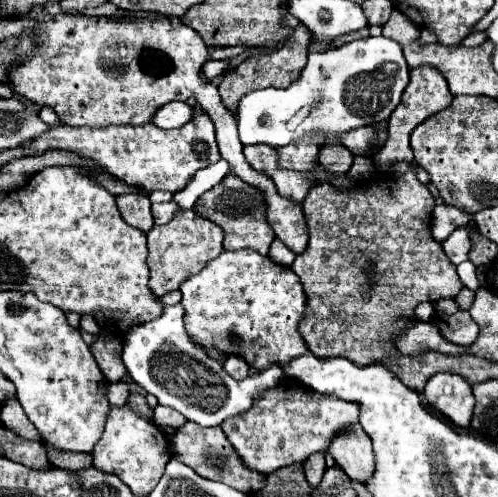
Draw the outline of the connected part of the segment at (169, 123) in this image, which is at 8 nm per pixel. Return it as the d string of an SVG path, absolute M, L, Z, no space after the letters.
M169 102L157 112L153 124L165 130L173 130L185 126L195 116L197 116L197 108L189 106L189 102Z

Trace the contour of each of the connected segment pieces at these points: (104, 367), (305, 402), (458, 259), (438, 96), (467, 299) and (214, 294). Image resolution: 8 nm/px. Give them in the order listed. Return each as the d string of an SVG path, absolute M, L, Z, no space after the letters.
M111 334L99 336L91 344L93 358L109 382L119 382L125 376L125 366L121 364L121 348L121 338Z
M283 378L281 384L273 388L273 392L267 392L267 396L261 396L249 412L225 420L221 428L249 470L271 474L281 466L303 462L315 452L327 452L333 438L355 424L359 424L357 404L337 400L335 396L321 396L295 378Z
M467 226L457 228L447 240L443 240L443 250L447 252L449 260L451 260L455 266L467 260L469 248L471 248L471 242L469 242L469 228L467 228Z
M419 66L419 68L413 68L411 70L411 82L409 86L405 88L403 92L403 100L401 104L393 110L393 116L387 120L387 130L389 130L389 136L387 136L387 142L379 148L379 152L375 152L371 158L377 166L389 166L393 162L413 162L413 152L411 152L411 146L409 146L409 134L413 132L413 128L417 124L421 124L425 118L433 116L437 110L443 110L451 104L453 96L447 88L447 80L443 78L441 72L437 72L437 68L433 66Z
M463 288L463 290L457 294L457 298L455 298L459 310L469 310L471 304L473 304L473 300L475 300L475 292L469 290L469 288Z
M225 250L199 274L185 280L181 294L185 328L205 348L239 356L255 370L273 364L285 368L293 358L307 354L307 344L299 334L299 322L305 314L303 286L289 266L281 266L269 256L253 250Z

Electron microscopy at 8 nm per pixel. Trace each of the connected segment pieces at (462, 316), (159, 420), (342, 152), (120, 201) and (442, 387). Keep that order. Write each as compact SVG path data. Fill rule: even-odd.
M437 312L433 318L433 324L437 324L445 340L459 344L459 346L471 346L479 336L479 326L469 316L469 312L457 312L451 316Z
M157 406L155 410L153 410L153 422L157 424L157 426L161 426L161 428L165 428L165 426L169 426L169 428L181 428L185 422L187 422L187 418L183 416L183 414L179 414L179 412L175 412L173 408L167 408L167 406Z
M331 144L329 148L321 148L319 160L325 168L329 168L329 172L333 174L345 174L351 168L353 162L353 154L339 144Z
M125 194L117 198L117 206L119 212L123 216L123 220L141 230L141 232L149 232L153 228L153 216L151 216L151 202L149 198L143 194Z
M439 372L433 378L429 378L423 394L427 404L445 418L449 418L455 426L469 426L475 398L471 386L461 376Z

